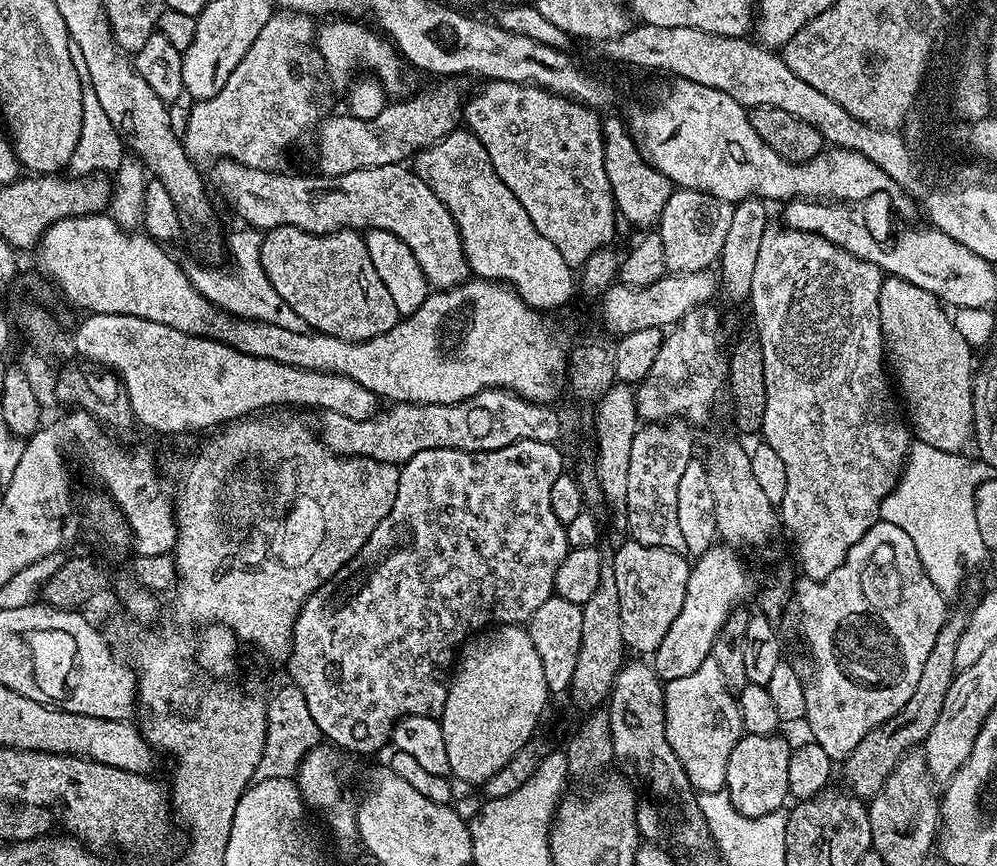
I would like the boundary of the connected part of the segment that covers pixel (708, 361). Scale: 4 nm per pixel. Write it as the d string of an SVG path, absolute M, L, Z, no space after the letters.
M712 306L694 308L671 325L650 374L635 389L637 417L644 422L683 418L692 426L704 424L712 416L716 391L725 384L726 352L720 349L720 316Z

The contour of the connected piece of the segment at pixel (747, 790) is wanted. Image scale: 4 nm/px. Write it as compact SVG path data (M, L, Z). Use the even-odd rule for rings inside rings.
M780 734L770 736L741 735L740 741L730 750L730 762L726 762L726 793L730 802L742 814L748 816L761 816L770 812L779 812L785 806L784 799L789 799L788 783L790 782L790 754L793 745L787 744Z

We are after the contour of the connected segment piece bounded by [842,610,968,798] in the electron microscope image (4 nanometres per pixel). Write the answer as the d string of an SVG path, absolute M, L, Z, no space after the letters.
M949 611L942 630L938 630L938 638L934 641L930 655L922 666L922 674L918 678L914 694L910 694L910 702L906 702L906 706L902 706L902 710L898 710L894 718L870 730L870 734L866 734L866 738L862 738L858 746L854 746L852 753L844 757L842 767L844 780L848 783L845 785L852 795L861 798L875 796L878 790L882 790L882 782L890 778L894 766L898 766L900 759L917 746L923 745L930 730L934 730L934 722L938 722L938 714L942 714L942 702L946 702L946 694L958 671L954 666L954 657L958 641L962 638L962 630L966 630L967 621L967 611Z

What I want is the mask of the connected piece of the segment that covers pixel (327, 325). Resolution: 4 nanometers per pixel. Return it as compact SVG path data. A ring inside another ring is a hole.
M278 226L267 229L263 237L262 270L270 286L309 329L343 340L369 340L386 334L401 319L359 231L303 232L294 226Z

